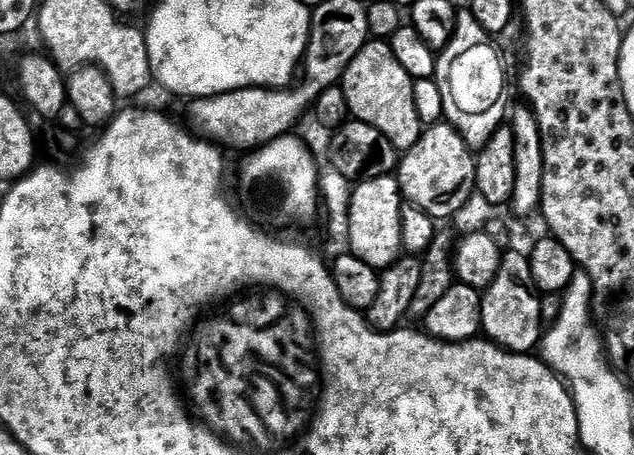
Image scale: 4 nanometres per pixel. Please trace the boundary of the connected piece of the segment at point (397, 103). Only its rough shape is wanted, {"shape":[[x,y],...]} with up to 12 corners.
{"shape":[[367,42],[340,86],[349,114],[408,152],[424,124],[416,80]]}

